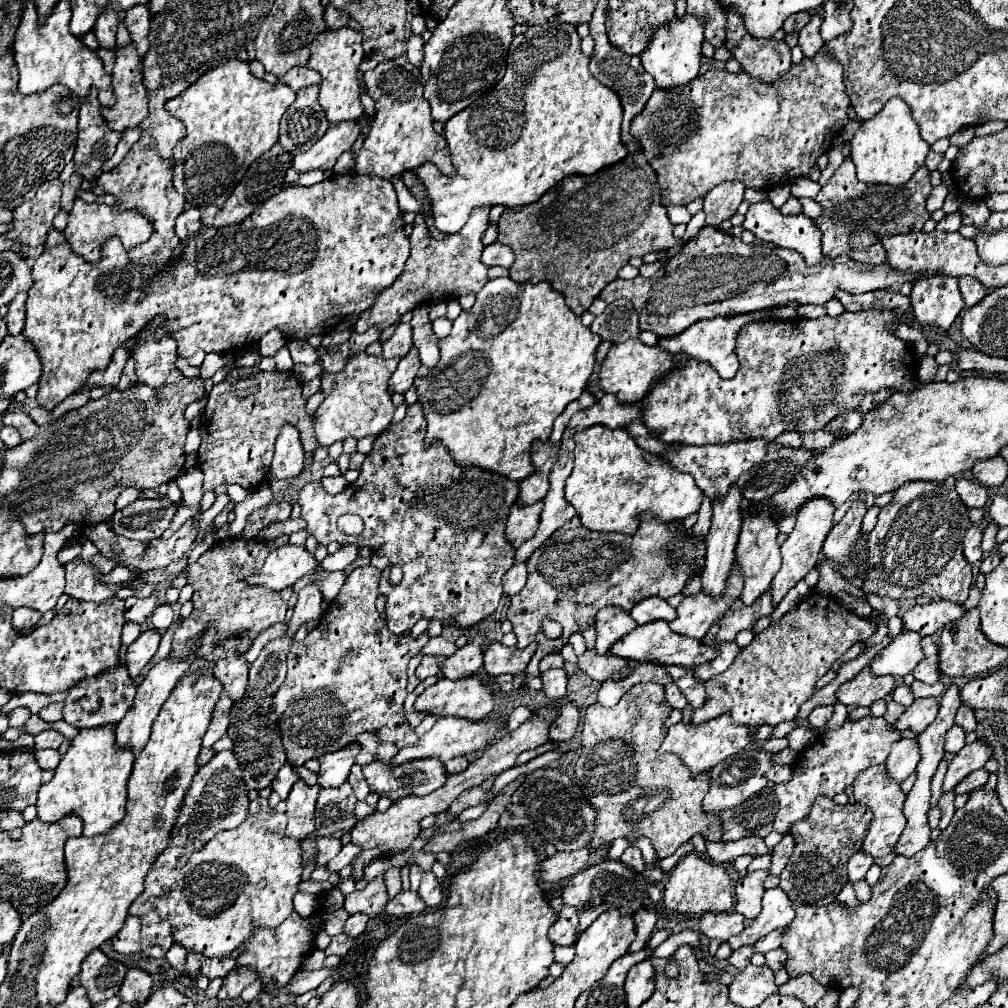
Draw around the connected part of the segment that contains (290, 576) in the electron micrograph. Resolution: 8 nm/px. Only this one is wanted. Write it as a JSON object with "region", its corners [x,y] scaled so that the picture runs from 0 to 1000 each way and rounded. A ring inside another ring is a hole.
{"region":[[[278,542],[266,550],[262,562],[254,565],[246,577],[254,581],[264,581],[268,585],[280,585],[290,581],[298,571],[310,569],[315,563],[315,558],[302,542]]]}

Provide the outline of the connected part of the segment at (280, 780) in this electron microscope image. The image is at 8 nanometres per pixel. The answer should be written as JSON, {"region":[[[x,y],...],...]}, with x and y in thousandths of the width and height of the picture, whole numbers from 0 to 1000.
{"region":[[[282,758],[282,760],[276,764],[276,768],[274,768],[272,776],[270,776],[270,784],[276,786],[276,790],[278,790],[280,794],[284,794],[288,782],[290,782],[290,778],[292,778],[294,774],[296,774],[296,768],[294,768],[292,760]]]}

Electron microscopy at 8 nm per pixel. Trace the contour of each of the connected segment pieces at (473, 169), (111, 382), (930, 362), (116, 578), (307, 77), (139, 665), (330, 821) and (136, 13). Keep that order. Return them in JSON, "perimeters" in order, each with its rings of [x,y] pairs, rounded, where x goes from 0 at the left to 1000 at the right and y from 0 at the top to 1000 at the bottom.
{"perimeters":[[[[567,24],[526,26],[520,34],[510,36],[510,40],[506,44],[504,58],[502,58],[502,71],[500,71],[500,77],[498,77],[498,81],[502,81],[502,83],[492,85],[484,95],[476,95],[470,103],[466,103],[456,113],[452,113],[450,117],[446,117],[442,121],[442,125],[440,125],[440,135],[442,135],[442,141],[446,145],[446,151],[448,151],[448,161],[450,161],[452,173],[450,175],[440,175],[440,173],[437,173],[437,169],[433,165],[417,165],[417,169],[413,169],[415,171],[415,177],[421,181],[421,185],[425,188],[427,198],[429,198],[429,204],[431,204],[431,224],[438,232],[452,232],[462,222],[466,208],[472,206],[472,204],[500,202],[504,206],[514,206],[514,204],[520,204],[520,202],[528,202],[542,188],[546,188],[548,185],[552,185],[558,177],[567,175],[567,173],[579,173],[579,175],[589,173],[591,169],[595,169],[599,165],[605,165],[605,163],[615,161],[623,153],[623,149],[621,149],[621,145],[617,143],[617,137],[615,137],[615,121],[617,121],[615,97],[613,97],[613,93],[609,93],[609,89],[603,89],[603,85],[597,85],[585,73],[583,62],[585,62],[585,58],[577,54],[577,50],[575,50],[575,36],[571,32],[571,26],[567,26]]],[[[123,343],[115,345],[111,355],[109,355],[109,361],[103,367],[93,367],[83,383],[87,383],[87,385],[91,385],[91,383],[97,383],[97,385],[115,383],[117,377],[119,377],[119,371],[121,371],[125,355],[127,355],[127,347]]],[[[917,353],[917,355],[911,359],[909,373],[911,373],[911,377],[913,377],[915,381],[917,381],[917,379],[925,379],[929,367],[931,367],[931,361],[927,359],[927,355],[925,355],[925,353]]],[[[115,562],[115,563],[107,569],[99,569],[99,577],[121,579],[125,578],[125,575],[131,575],[131,573],[129,573],[129,567],[123,565],[123,563],[119,563],[119,562]]],[[[292,65],[288,67],[282,77],[280,77],[282,83],[286,83],[292,91],[302,87],[302,85],[310,85],[310,83],[317,83],[317,73],[313,73],[312,69],[308,69],[306,65]]],[[[145,625],[141,627],[129,641],[127,641],[127,649],[125,649],[125,663],[127,669],[135,675],[139,671],[139,667],[143,665],[143,661],[149,657],[149,653],[155,649],[159,639],[159,627],[155,625]]],[[[345,776],[335,782],[319,782],[313,796],[313,829],[333,829],[349,823],[353,817],[351,810],[353,790]]],[[[133,6],[125,12],[123,24],[129,32],[131,42],[137,46],[137,54],[143,56],[147,52],[147,30],[149,30],[149,10],[145,6]]]]}

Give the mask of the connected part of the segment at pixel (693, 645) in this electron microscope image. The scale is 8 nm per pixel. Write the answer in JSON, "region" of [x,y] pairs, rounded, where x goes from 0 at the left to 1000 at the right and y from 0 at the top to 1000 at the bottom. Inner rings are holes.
{"region":[[[653,615],[653,617],[643,617],[639,621],[629,623],[625,629],[621,629],[619,633],[615,633],[609,641],[607,641],[607,649],[615,651],[615,653],[623,653],[623,655],[647,655],[647,657],[657,657],[657,659],[673,659],[673,661],[692,661],[698,657],[704,657],[706,653],[710,653],[712,641],[702,641],[698,635],[690,635],[690,633],[683,633],[677,629],[671,629],[665,625],[663,617]]]}

